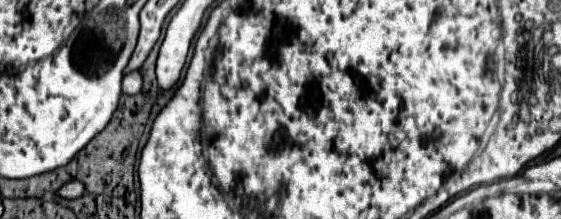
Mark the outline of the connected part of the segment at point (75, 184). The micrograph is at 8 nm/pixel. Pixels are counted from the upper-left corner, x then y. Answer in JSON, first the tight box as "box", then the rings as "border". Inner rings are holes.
{"box":[56,181,84,199],"border":[[[70,181],[70,183],[62,185],[56,195],[58,195],[58,197],[64,197],[64,199],[76,199],[76,197],[80,197],[82,193],[84,193],[84,185],[80,185],[80,181]]]}

